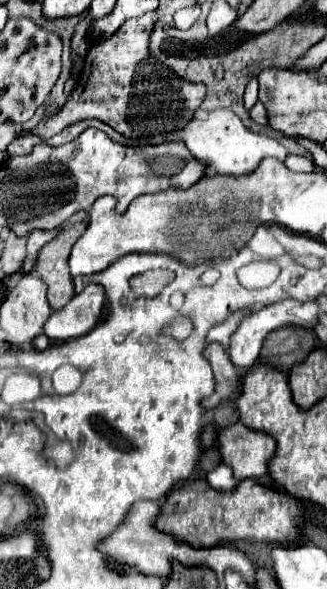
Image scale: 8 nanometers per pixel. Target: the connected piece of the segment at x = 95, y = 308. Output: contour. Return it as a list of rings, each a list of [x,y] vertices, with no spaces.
[[[90,283],[80,295],[76,295],[66,307],[52,311],[46,321],[44,335],[50,341],[76,339],[94,329],[104,307],[104,289],[96,283]]]

